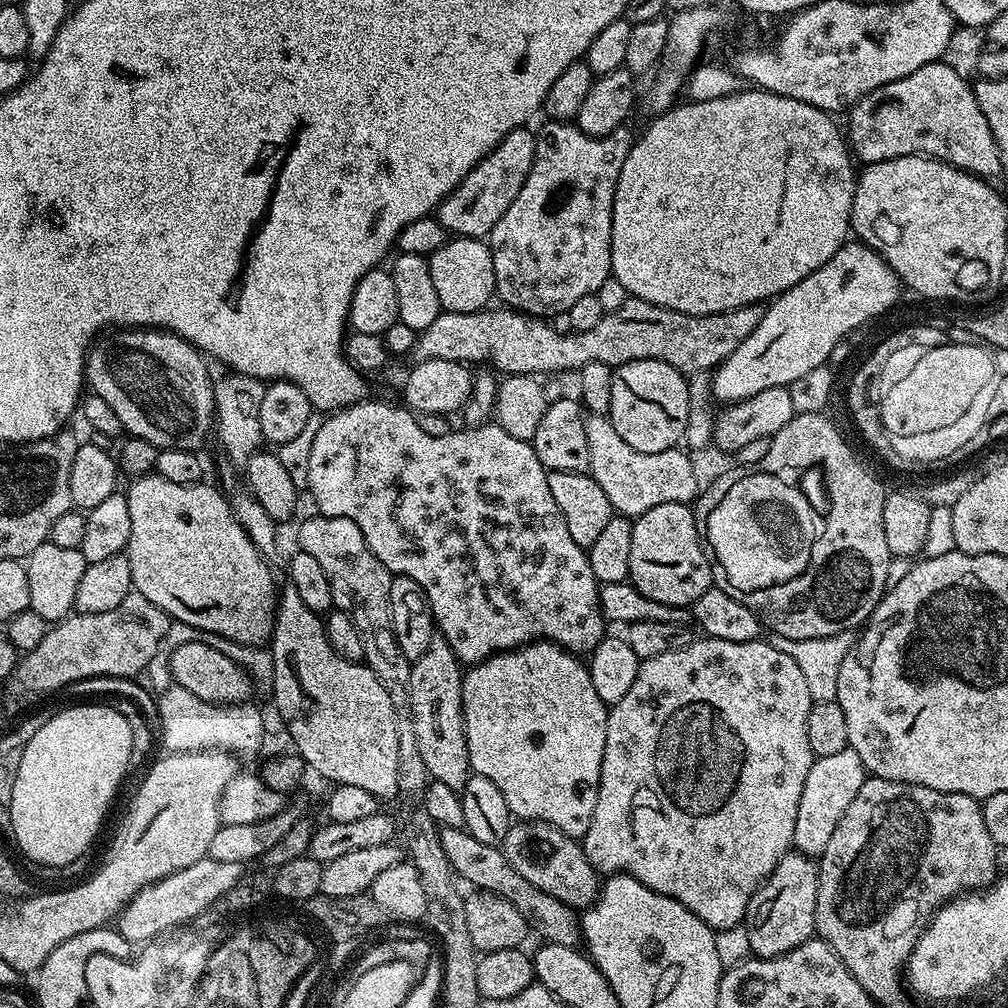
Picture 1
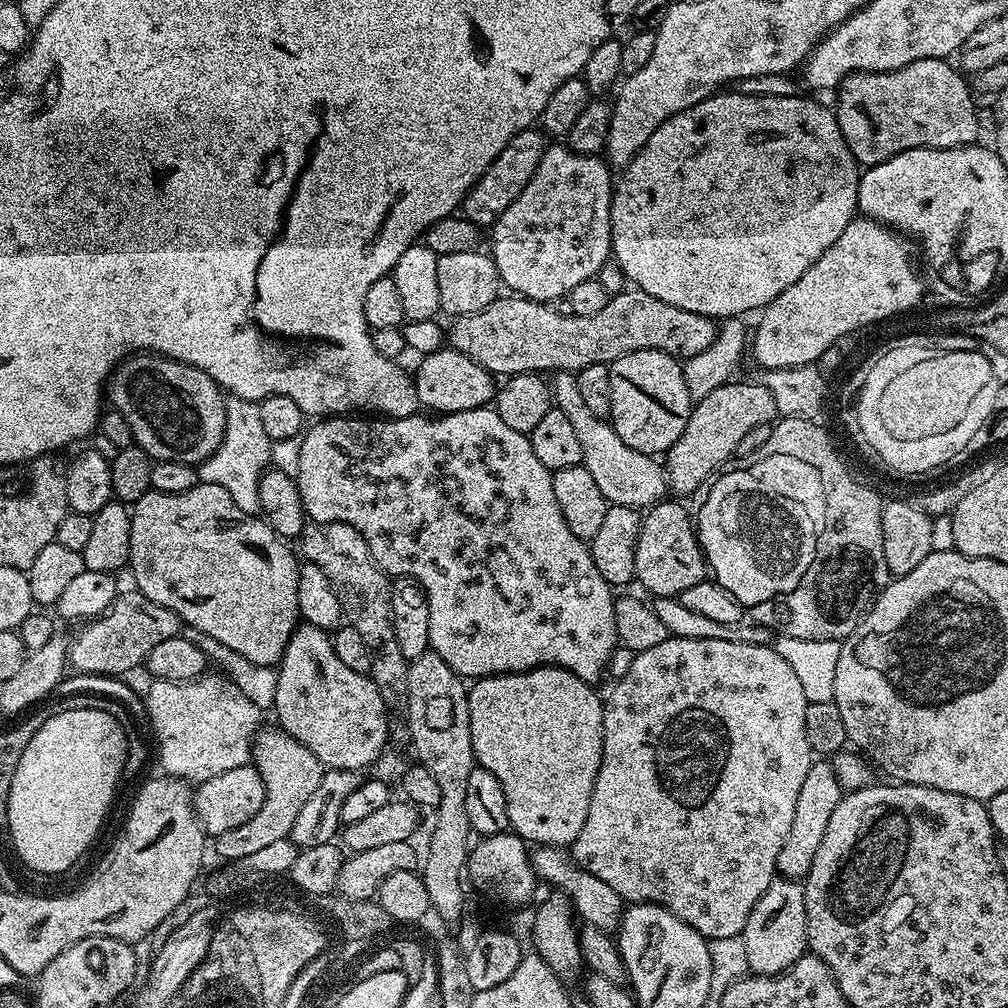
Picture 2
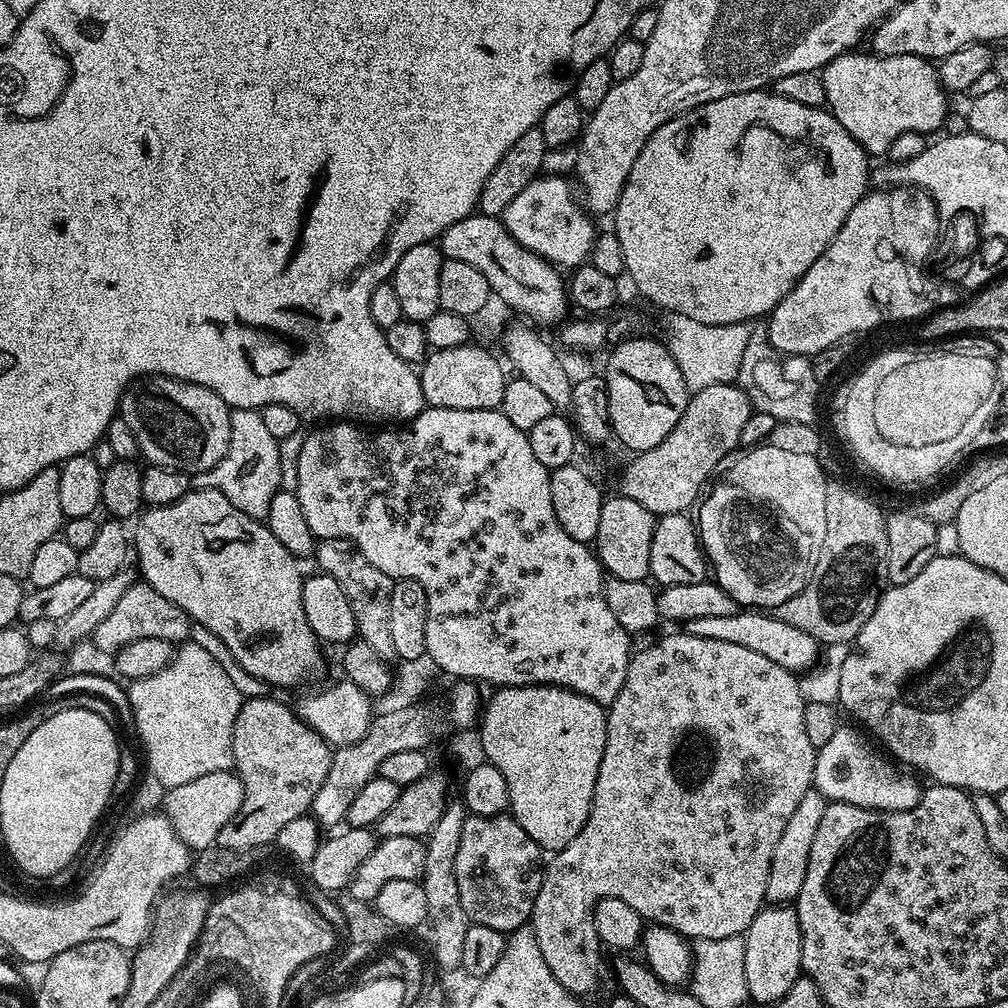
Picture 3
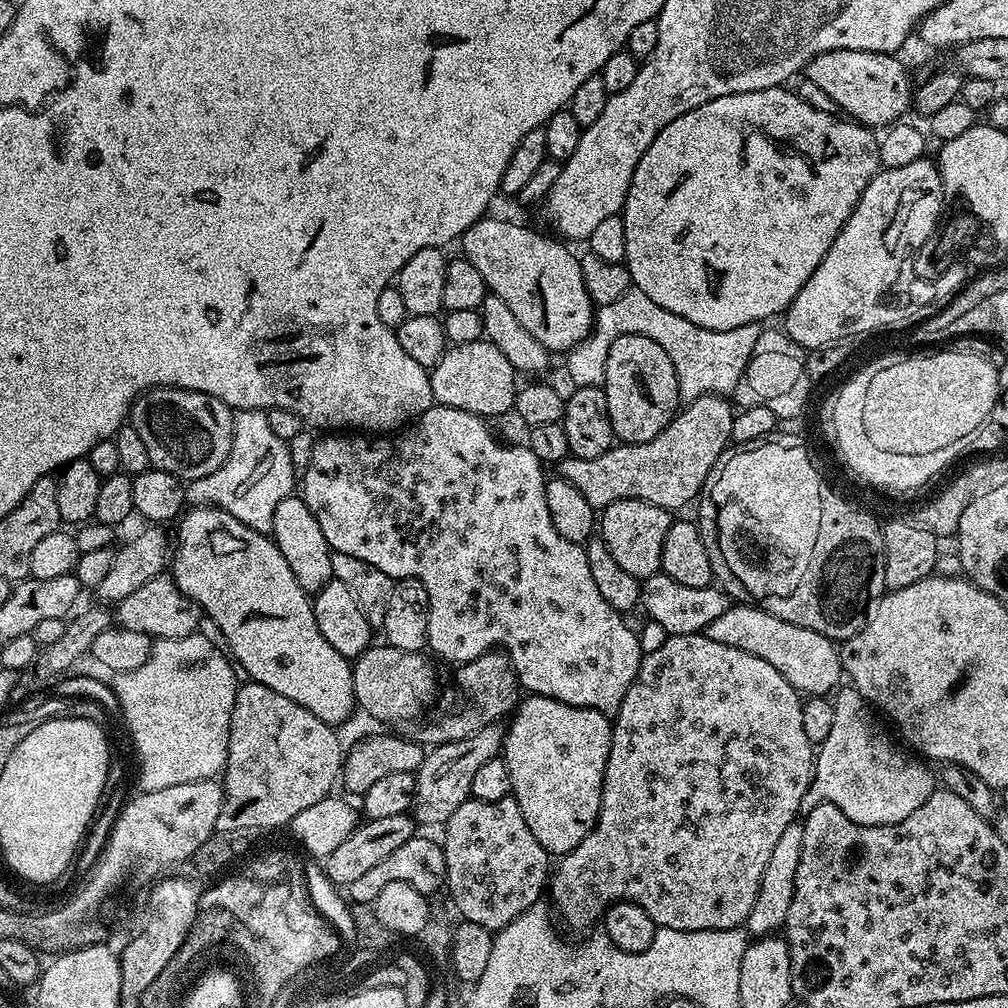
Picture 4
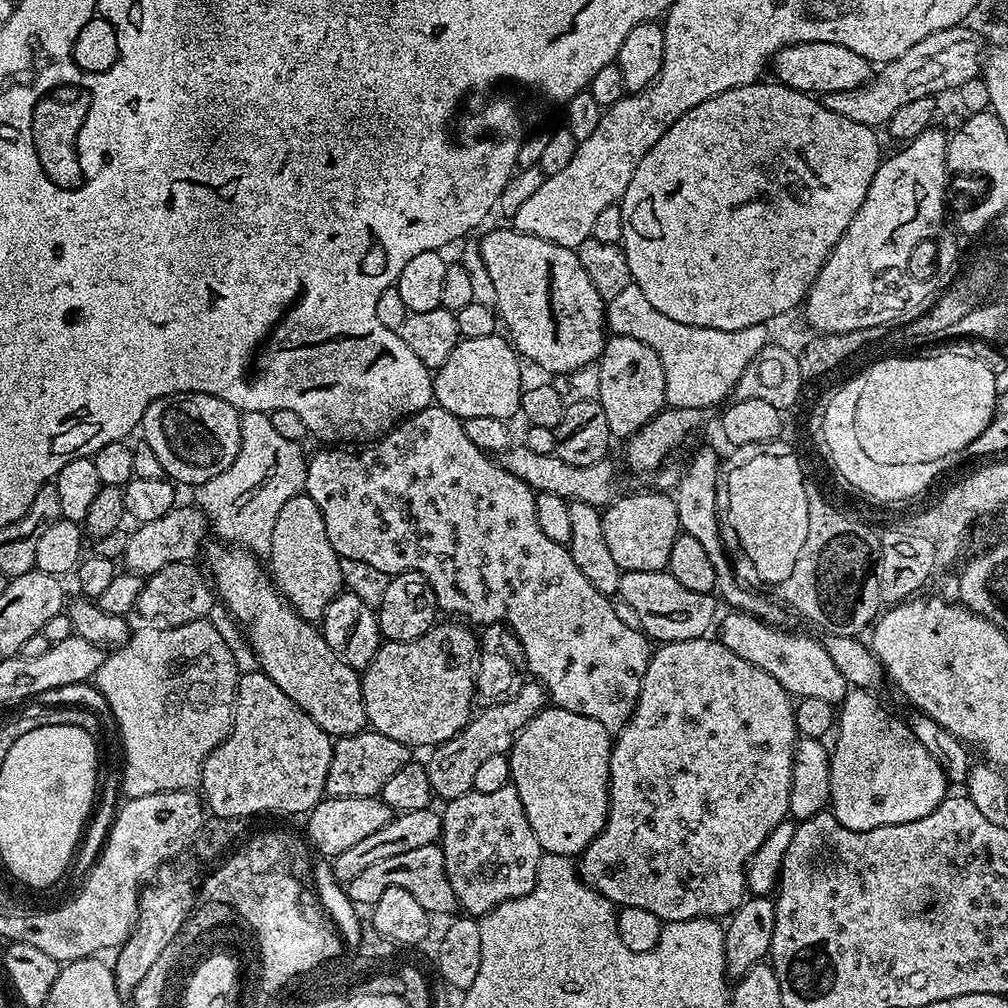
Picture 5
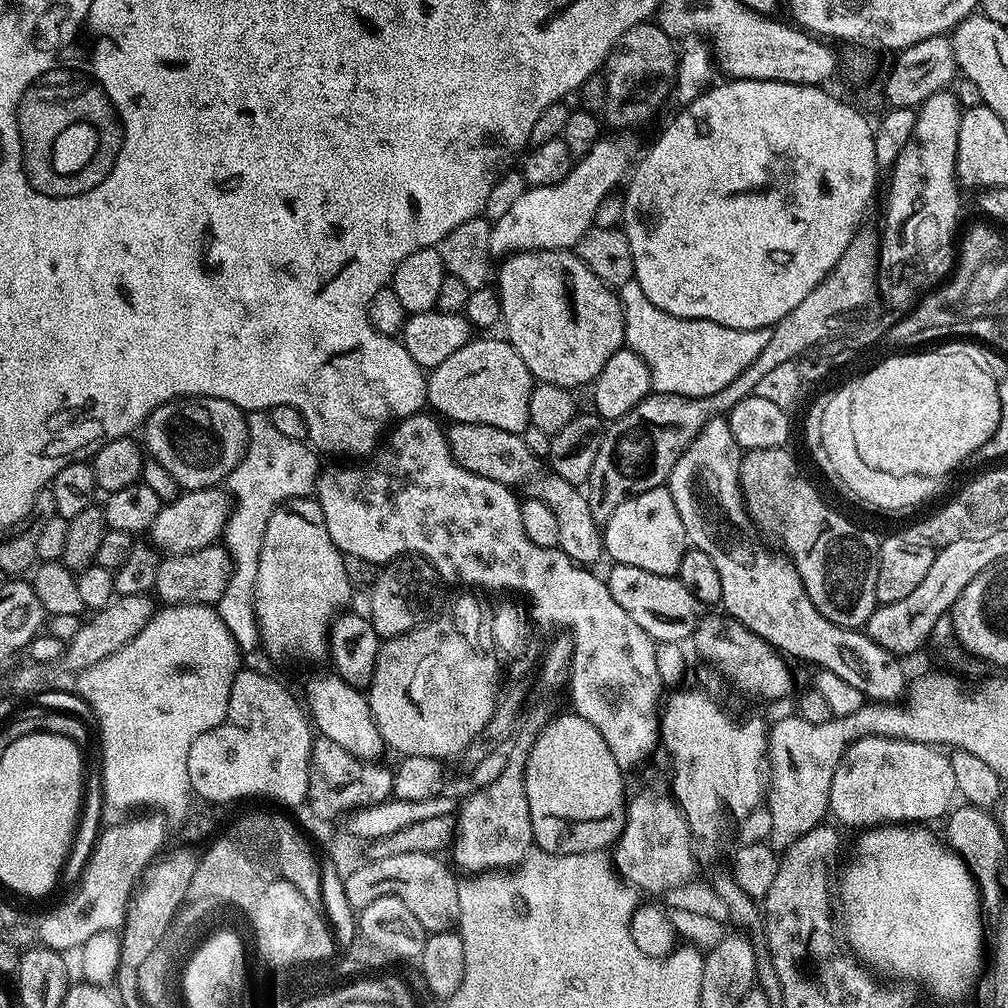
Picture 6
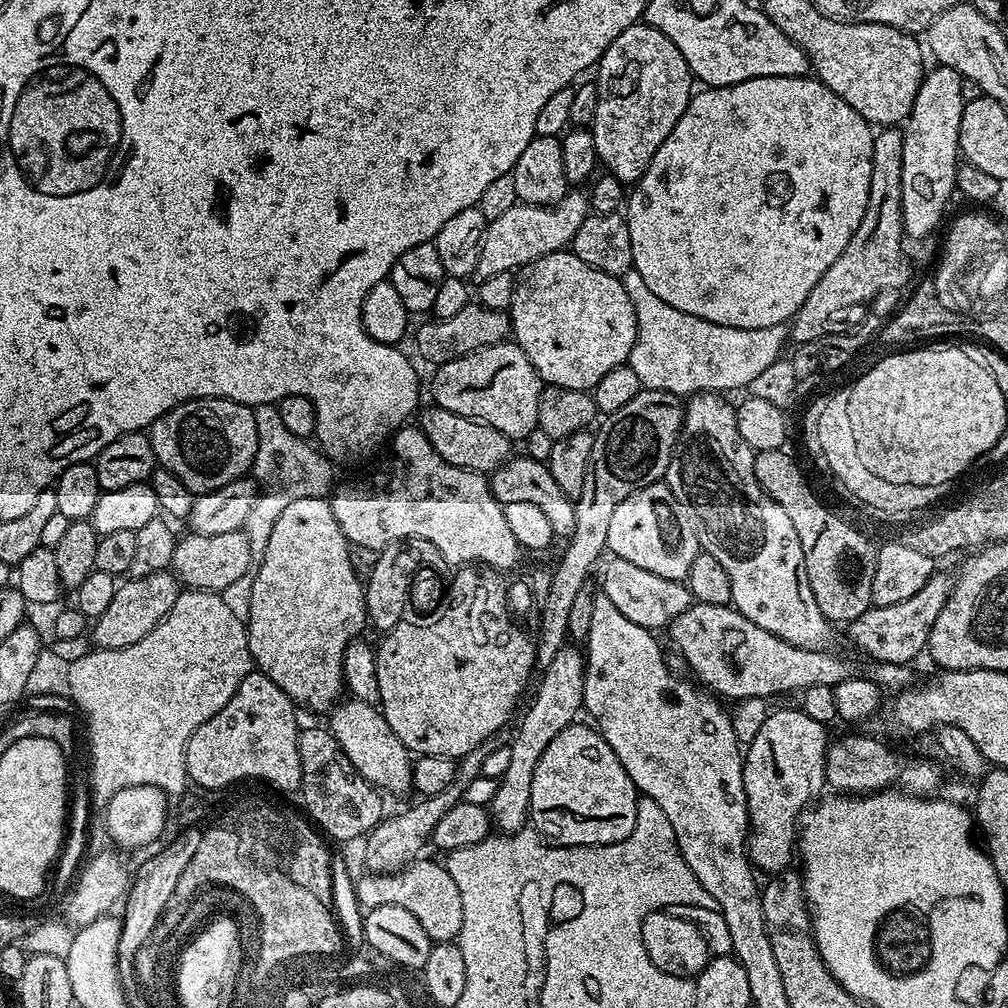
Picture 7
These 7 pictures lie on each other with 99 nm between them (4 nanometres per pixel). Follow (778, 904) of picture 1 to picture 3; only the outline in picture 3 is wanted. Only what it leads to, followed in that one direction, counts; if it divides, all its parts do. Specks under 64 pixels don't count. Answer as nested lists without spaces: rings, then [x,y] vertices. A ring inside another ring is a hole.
[[[765,906],[750,922],[744,932],[746,946],[746,986],[748,995],[753,1001],[764,1006],[771,1006],[775,1000],[781,1000],[794,986],[794,982],[801,979],[802,969],[802,934],[800,923],[796,917],[796,909],[792,906]]]

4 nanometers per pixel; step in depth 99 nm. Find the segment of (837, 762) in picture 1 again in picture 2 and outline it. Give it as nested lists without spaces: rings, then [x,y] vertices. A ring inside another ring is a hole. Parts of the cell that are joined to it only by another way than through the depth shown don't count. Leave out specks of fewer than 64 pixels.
[[[817,759],[802,782],[798,806],[794,809],[794,823],[786,833],[782,850],[778,850],[776,870],[781,877],[803,881],[808,875],[810,866],[814,866],[814,854],[818,854],[818,845],[822,843],[822,834],[826,834],[826,826],[830,823],[830,814],[834,814],[834,806],[838,806],[841,795],[842,787],[833,765],[827,759]]]

